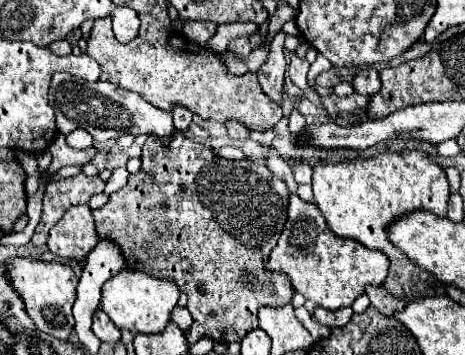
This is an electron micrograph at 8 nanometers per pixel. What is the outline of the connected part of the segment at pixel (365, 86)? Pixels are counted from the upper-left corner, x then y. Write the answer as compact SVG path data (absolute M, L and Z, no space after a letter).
M364 68L354 76L352 86L362 96L374 96L380 90L380 74L374 68Z

